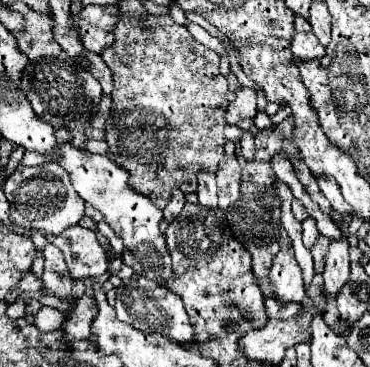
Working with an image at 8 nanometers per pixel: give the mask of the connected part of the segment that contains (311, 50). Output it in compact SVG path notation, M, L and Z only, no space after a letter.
M296 32L291 42L291 51L297 59L317 59L325 55L323 47L314 33Z

